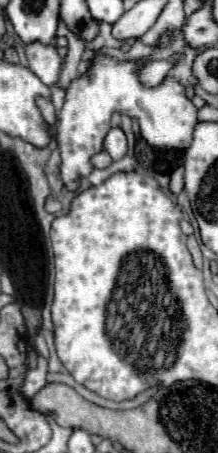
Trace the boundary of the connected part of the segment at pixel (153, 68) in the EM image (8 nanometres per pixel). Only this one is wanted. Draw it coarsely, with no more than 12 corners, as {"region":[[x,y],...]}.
{"region":[[153,60],[141,68],[141,82],[157,86],[179,60]]}

